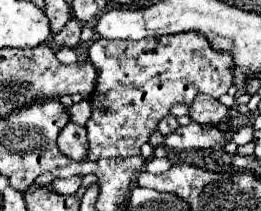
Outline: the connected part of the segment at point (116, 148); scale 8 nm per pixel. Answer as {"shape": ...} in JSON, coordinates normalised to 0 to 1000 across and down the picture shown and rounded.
{"shape":[[[709,152],[709,161],[655,161],[617,180],[548,180],[525,199],[464,199],[464,190],[356,190],[341,227],[341,275],[364,294],[379,332],[372,427],[341,464],[356,493],[356,540],[333,569],[333,682],[341,711],[318,758],[379,758],[379,749],[502,749],[540,720],[540,692],[571,664],[579,626],[602,616],[602,578],[625,569],[655,502],[670,493],[732,493],[755,445],[801,445],[839,464],[870,445],[877,408],[893,398],[885,322],[893,275],[877,256],[831,256],[770,161]]]}

